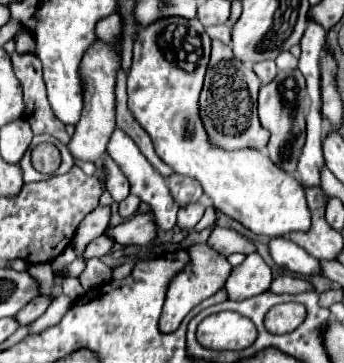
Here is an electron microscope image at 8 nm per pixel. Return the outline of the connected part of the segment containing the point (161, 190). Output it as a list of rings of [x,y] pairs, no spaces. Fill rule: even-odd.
[[[117,128],[117,130],[113,132],[109,144],[107,144],[107,152],[109,152],[109,156],[121,166],[123,174],[127,176],[127,180],[129,180],[129,184],[131,184],[131,194],[139,196],[143,202],[147,202],[147,204],[151,206],[157,226],[159,226],[161,230],[173,228],[173,226],[175,226],[175,216],[177,216],[179,206],[175,204],[175,200],[173,200],[173,196],[171,196],[171,192],[169,192],[169,188],[167,188],[165,178],[147,162],[147,158],[139,152],[139,148],[135,146],[135,142],[133,142],[123,130]]]

